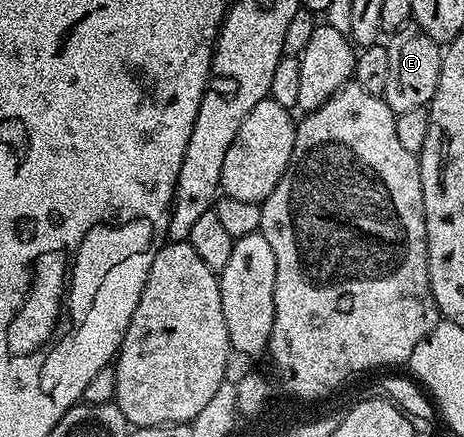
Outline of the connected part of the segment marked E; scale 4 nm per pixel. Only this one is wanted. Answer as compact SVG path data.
M412 20L402 26L396 34L390 35L385 45L389 52L389 77L381 97L387 101L391 111L396 115L430 104L437 92L437 80L441 76L444 51L440 43L434 42Z

